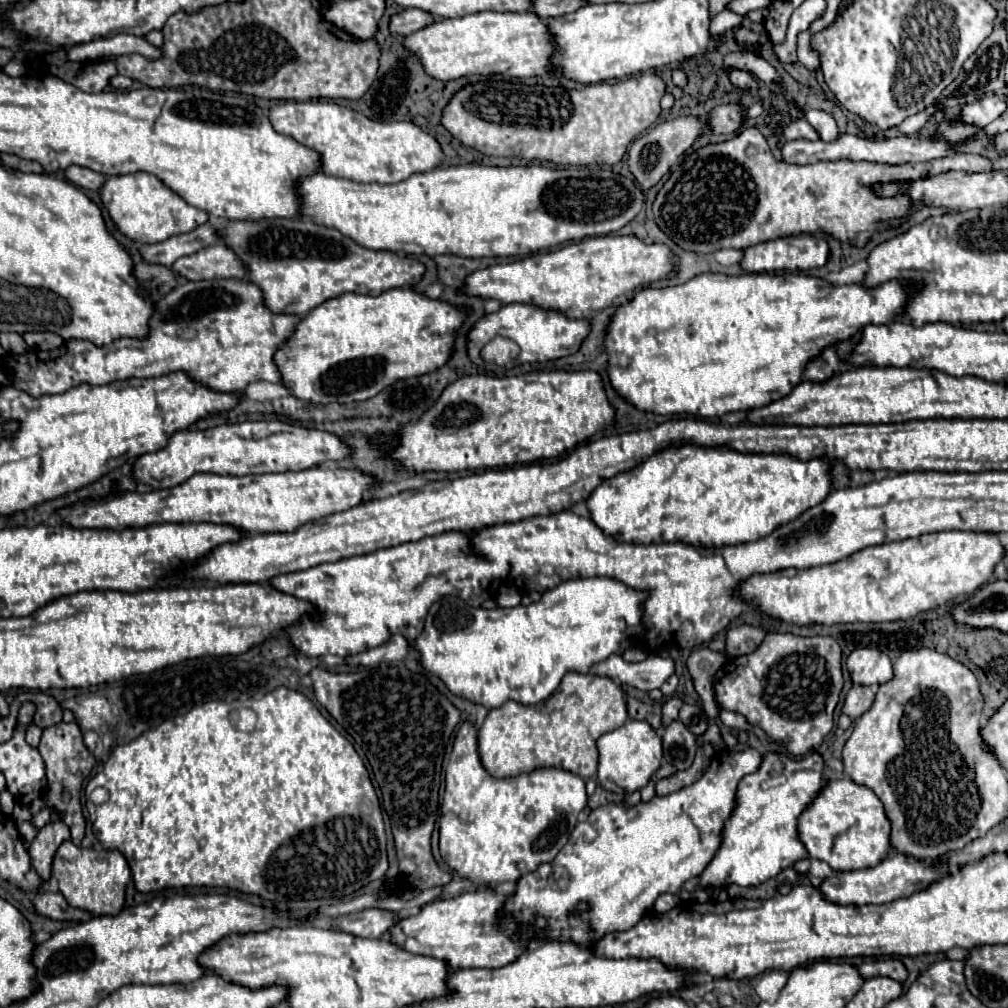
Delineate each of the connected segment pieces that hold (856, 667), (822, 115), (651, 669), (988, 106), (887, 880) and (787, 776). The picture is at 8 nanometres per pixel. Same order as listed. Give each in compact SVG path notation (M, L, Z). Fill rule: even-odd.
M857 648L847 656L847 670L853 684L879 686L893 678L893 666L887 654L873 648Z
M809 110L803 114L803 118L817 130L817 134L823 142L833 142L839 138L839 130L837 130L837 124L831 114L827 114L823 110Z
M619 654L609 656L603 662L597 662L591 666L589 674L611 678L619 684L629 684L639 690L653 690L661 688L661 684L675 672L675 664L671 658L659 658L659 656L647 656L641 662L625 662Z
M989 94L987 98L983 98L975 104L963 106L959 110L959 122L971 124L971 126L987 126L989 122L999 118L1005 112L1005 108L1007 108L1005 96Z
M891 854L889 858L881 860L873 868L865 870L851 870L851 872L835 872L833 876L825 878L819 886L819 892L823 894L825 900L837 902L837 904L855 904L855 906L865 906L865 904L885 904L897 898L907 898L917 890L927 888L931 882L939 880L941 874L937 872L935 866L923 860L909 860L905 854Z
M767 752L759 770L741 778L733 814L725 820L723 826L721 846L709 866L701 872L699 886L759 886L761 882L775 878L783 868L789 868L797 860L807 858L807 850L797 838L797 816L825 786L821 772L823 758L817 752L801 760L793 760L787 754Z

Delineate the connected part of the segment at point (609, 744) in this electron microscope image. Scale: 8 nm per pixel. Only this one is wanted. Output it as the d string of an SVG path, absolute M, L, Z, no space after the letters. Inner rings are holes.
M627 720L621 728L603 734L597 740L597 752L599 752L599 766L597 766L599 784L605 790L607 790L607 784L613 784L625 794L647 786L651 776L657 772L663 756L661 738L647 722L641 722L641 720Z

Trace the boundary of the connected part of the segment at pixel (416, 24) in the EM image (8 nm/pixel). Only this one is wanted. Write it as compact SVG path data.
M409 8L409 10L401 10L395 16L391 16L389 32L393 36L407 36L411 32L417 32L417 30L429 26L431 22L435 22L435 18L431 14L417 10L417 8Z

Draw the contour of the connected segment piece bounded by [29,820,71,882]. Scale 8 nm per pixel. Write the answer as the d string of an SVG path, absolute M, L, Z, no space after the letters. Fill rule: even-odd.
M57 820L57 822L51 822L45 828L41 828L37 838L29 844L31 864L33 864L33 868L37 870L37 874L41 876L43 882L49 882L51 862L53 862L57 848L61 846L61 842L65 842L69 838L71 838L69 828L61 820Z

